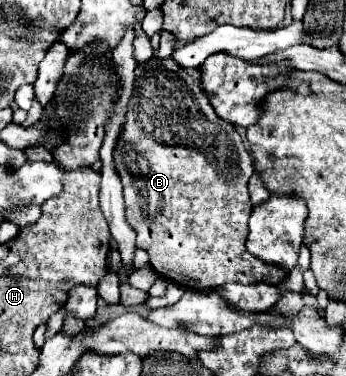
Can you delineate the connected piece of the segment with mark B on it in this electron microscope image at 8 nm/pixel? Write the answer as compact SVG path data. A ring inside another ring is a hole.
M151 57L147 63L137 65L135 69L135 93L131 93L131 101L127 105L127 121L123 123L123 133L119 135L119 141L115 145L115 169L119 173L119 179L123 183L123 195L125 195L125 215L129 225L137 231L137 247L145 249L151 259L151 267L163 275L169 277L171 281L179 283L185 289L217 289L227 283L241 283L241 285L257 285L257 283L267 283L267 285L279 285L281 281L287 279L287 273L279 265L271 265L265 261L259 261L255 255L247 253L245 241L247 241L247 219L251 215L251 199L249 199L249 177L253 175L253 159L245 149L243 137L237 133L237 129L229 123L223 121L213 109L211 103L207 101L207 93L203 93L199 69L183 69L181 65L175 65L173 57L159 59Z

